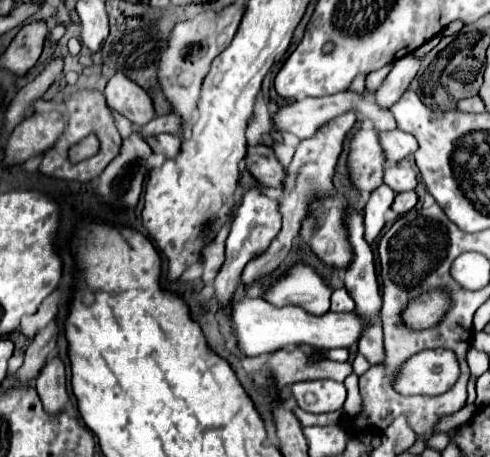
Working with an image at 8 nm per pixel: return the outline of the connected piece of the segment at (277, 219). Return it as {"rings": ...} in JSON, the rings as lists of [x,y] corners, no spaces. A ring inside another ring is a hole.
{"rings":[[[252,187],[250,191],[246,191],[242,205],[240,205],[240,209],[232,221],[232,231],[226,239],[226,261],[224,261],[220,273],[216,275],[216,281],[214,281],[214,289],[218,289],[218,299],[226,307],[228,307],[226,301],[238,289],[238,273],[242,273],[242,269],[248,261],[252,261],[254,257],[258,257],[258,253],[268,249],[268,245],[280,233],[280,229],[282,229],[280,203],[276,199],[270,199],[268,195],[264,195],[260,187]]]}

